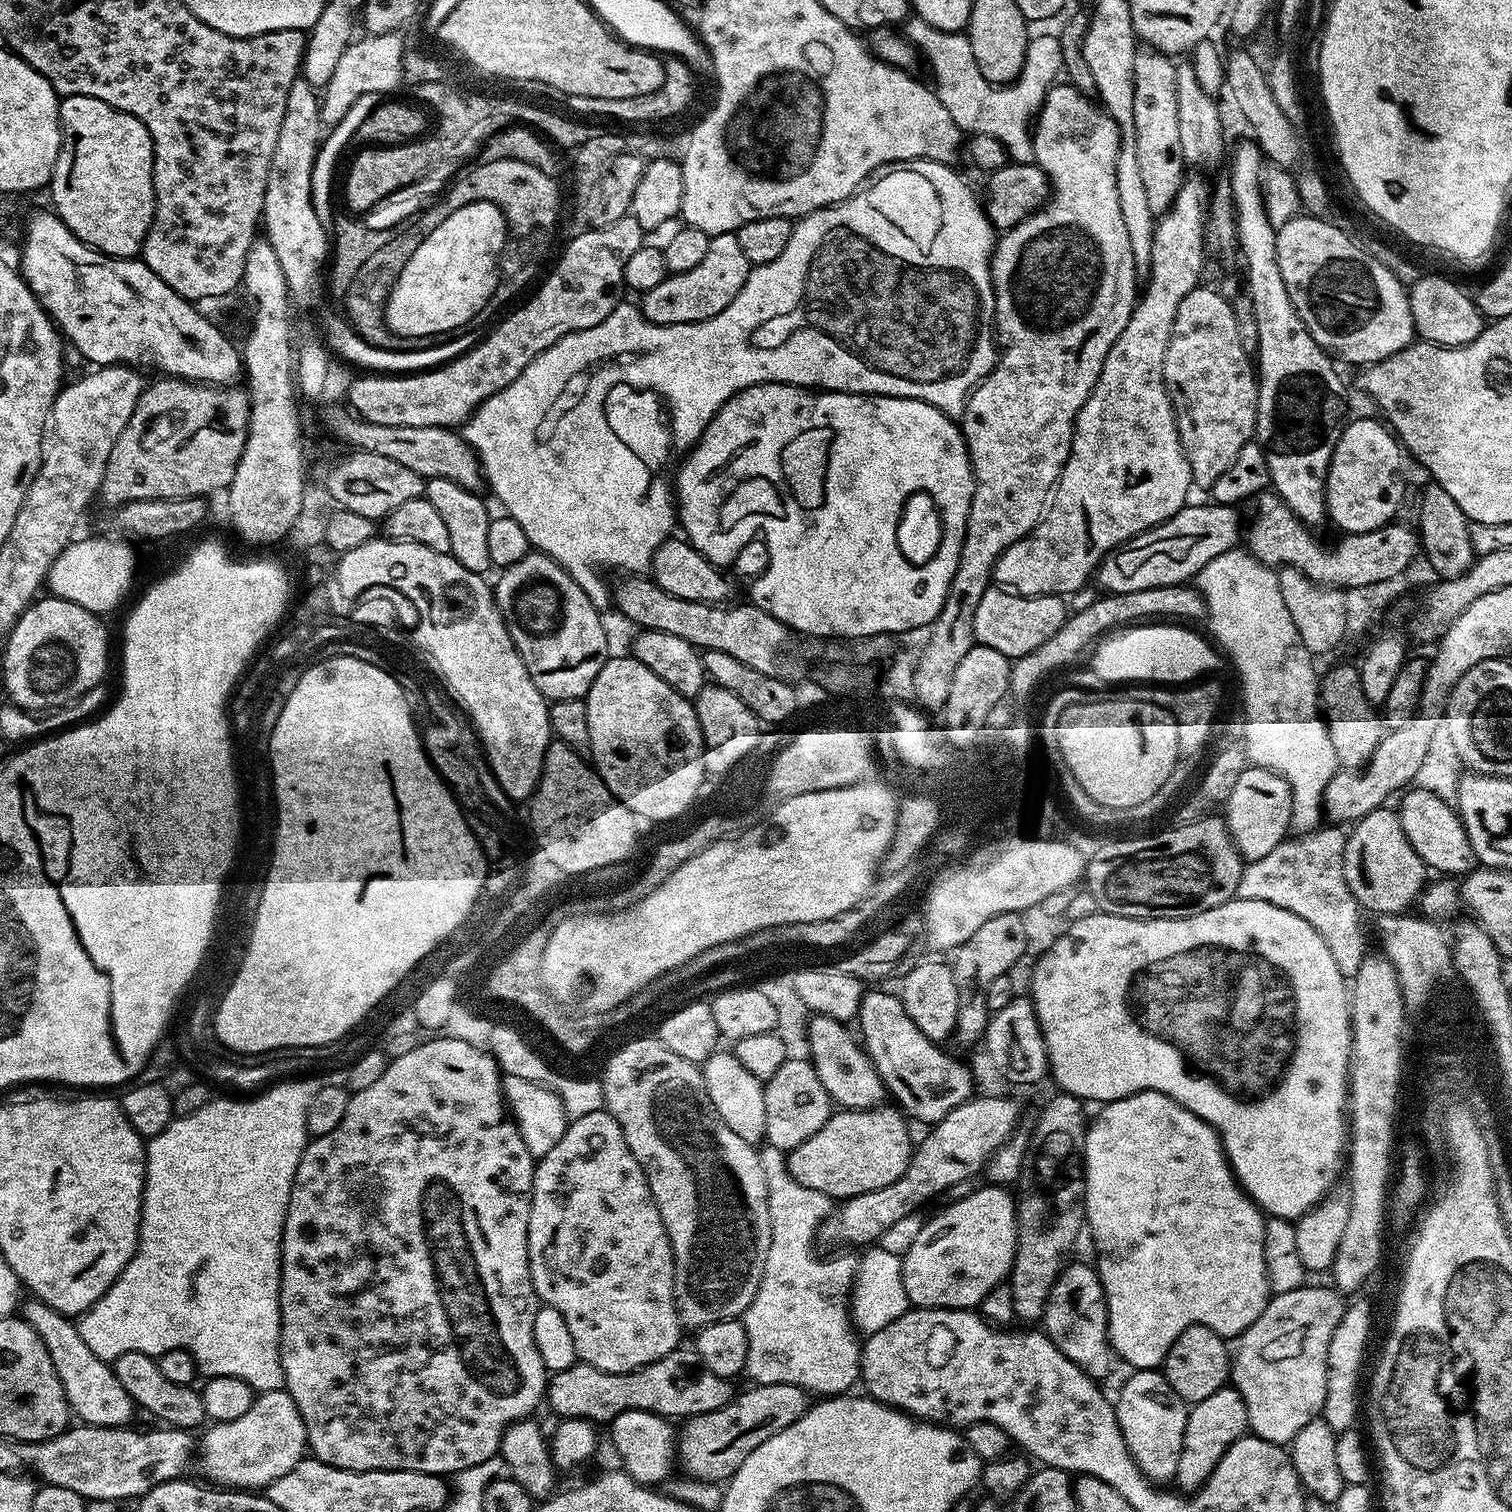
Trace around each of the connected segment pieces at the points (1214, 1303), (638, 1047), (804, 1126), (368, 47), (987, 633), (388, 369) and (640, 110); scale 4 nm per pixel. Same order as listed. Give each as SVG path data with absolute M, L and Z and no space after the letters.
M1136 1092L1121 1100L1110 1100L1088 1125L1084 1139L1084 1214L1087 1231L1092 1231L1096 1243L1094 1267L1100 1276L1104 1301L1108 1307L1108 1343L1117 1357L1120 1356L1132 1370L1156 1370L1163 1365L1170 1346L1186 1330L1195 1324L1206 1326L1225 1338L1239 1338L1266 1310L1270 1299L1270 1285L1264 1253L1265 1213L1244 1193L1240 1181L1232 1173L1228 1155L1220 1142L1220 1134L1202 1118L1186 1110L1176 1100L1161 1092Z
M659 1038L652 1040L632 1040L624 1044L608 1060L602 1075L604 1086L604 1108L622 1126L622 1134L626 1138L626 1146L638 1158L638 1162L644 1168L648 1179L648 1185L652 1191L654 1202L658 1206L658 1214L662 1214L662 1222L668 1231L670 1246L674 1254L674 1266L676 1267L676 1308L680 1312L680 1322L685 1329L699 1330L710 1326L714 1322L734 1320L743 1317L744 1312L754 1302L754 1294L762 1282L762 1270L766 1266L766 1254L770 1250L770 1206L768 1205L768 1191L766 1190L766 1174L762 1170L759 1151L753 1145L748 1144L718 1114L718 1110L712 1105L712 1099L706 1092L706 1082L703 1071L697 1065L691 1064L686 1058L674 1054Z
M788 1060L778 1069L778 1074L764 1084L766 1098L766 1130L764 1140L782 1153L802 1146L806 1138L818 1134L834 1111L826 1086L816 1073L816 1067L808 1060Z
M395 32L381 36L365 35L364 40L353 39L347 50L338 58L338 66L334 66L334 74L330 74L330 82L322 90L319 97L320 119L325 125L339 125L344 115L362 94L379 92L387 94L402 84L403 58L406 42L403 35Z
M999 586L988 587L986 594L982 594L982 602L978 602L978 610L974 610L976 644L1004 652L1012 662L1021 659L1025 650L1039 647L1042 636L1036 632L1044 628L1044 608L1052 608L1055 604L1058 600L1054 596L1025 598Z
M326 304L321 305L317 309L316 314L318 314L318 322L322 330L322 333L320 333L321 337L335 357L338 355L342 359L362 367L360 368L362 370L380 374L406 374L435 367L437 364L455 359L457 356L467 352L469 348L475 347L480 338L479 334L477 335L474 332L465 331L453 337L452 339L454 340L436 348L435 346L429 346L422 351L412 352L386 351L378 347L372 347L361 339L361 337L353 331L347 319L338 312L336 314L332 309L326 307Z
M667 57L664 60L664 80L663 85L658 91L650 94L642 94L635 98L622 99L598 99L586 98L582 95L568 95L564 91L557 88L546 86L545 83L537 80L525 81L525 88L532 90L536 94L550 96L558 102L564 102L570 109L576 111L573 113L587 116L586 114L600 114L602 116L614 116L626 122L656 122L658 120L666 120L682 113L690 104L694 96L694 88L692 86L695 75L688 64L680 57Z

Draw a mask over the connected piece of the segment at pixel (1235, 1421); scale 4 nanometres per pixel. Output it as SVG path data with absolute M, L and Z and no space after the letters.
M1234 1386L1214 1390L1210 1398L1202 1398L1202 1402L1191 1405L1186 1418L1186 1434L1182 1438L1182 1454L1178 1458L1175 1487L1184 1494L1196 1492L1206 1478L1214 1474L1214 1466L1218 1466L1222 1454L1226 1454L1228 1447L1248 1431L1246 1402L1242 1402L1242 1394Z

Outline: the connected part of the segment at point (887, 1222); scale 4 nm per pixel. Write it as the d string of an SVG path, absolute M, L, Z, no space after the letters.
M973 1095L972 1099L967 1100L965 1104L958 1106L950 1114L946 1114L946 1118L942 1118L937 1124L931 1125L929 1132L932 1133L921 1144L919 1141L915 1145L912 1160L908 1163L908 1168L902 1174L902 1178L898 1178L898 1182L890 1182L890 1186L886 1186L882 1190L874 1190L861 1196L852 1196L843 1201L835 1209L831 1219L823 1225L823 1235L828 1235L830 1239L837 1240L840 1244L864 1244L863 1246L868 1246L879 1241L880 1236L885 1234L894 1222L901 1221L906 1215L915 1213L923 1200L928 1200L931 1196L938 1195L939 1192L940 1195L947 1193L948 1188L953 1186L954 1182L979 1177L985 1171L988 1161L996 1155L996 1151L1003 1144L1007 1144L1008 1137L1017 1131L1018 1125L1016 1123L1019 1120L1020 1108L1010 1097Z

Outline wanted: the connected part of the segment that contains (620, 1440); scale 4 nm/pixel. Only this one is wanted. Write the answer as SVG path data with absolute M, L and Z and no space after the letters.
M626 1410L618 1414L610 1421L612 1428L612 1448L620 1455L623 1471L627 1472L629 1478L635 1480L637 1484L645 1486L660 1486L664 1481L673 1475L674 1465L678 1460L678 1432L674 1427L673 1421L666 1416L659 1416L646 1410Z

